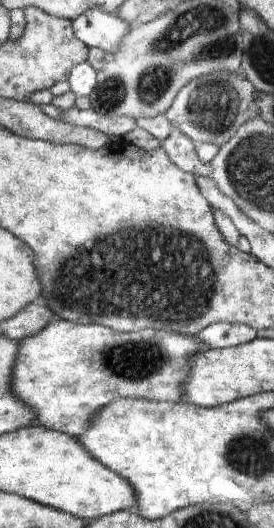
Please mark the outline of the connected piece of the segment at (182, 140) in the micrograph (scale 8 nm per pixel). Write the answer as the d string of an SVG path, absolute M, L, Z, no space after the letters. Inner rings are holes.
M172 128L169 138L156 144L162 145L171 162L185 173L193 174L194 176L211 176L213 171L211 164L200 161L196 154L196 145L193 140L187 137L180 129Z

